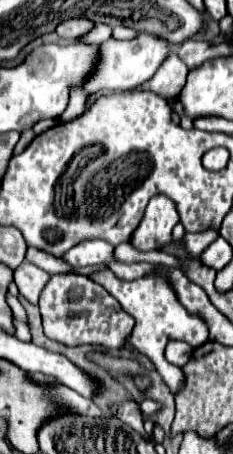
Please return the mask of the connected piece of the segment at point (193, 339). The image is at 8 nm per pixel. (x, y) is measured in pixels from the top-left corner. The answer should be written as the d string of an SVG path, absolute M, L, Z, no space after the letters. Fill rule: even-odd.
M98 270L98 272L92 272L88 278L92 278L96 284L104 286L120 302L120 306L136 320L134 332L130 336L132 350L136 350L136 352L148 356L148 360L152 360L158 376L170 388L172 394L178 392L180 388L184 388L184 372L174 370L175 366L170 366L166 362L164 348L170 340L182 340L182 342L190 344L192 348L198 348L200 344L208 342L210 332L208 332L206 320L200 314L186 312L186 308L180 304L170 280L166 278L166 274L164 272L154 272L154 274L142 276L142 278L132 280L132 282L124 282L124 280L116 278L110 270Z

